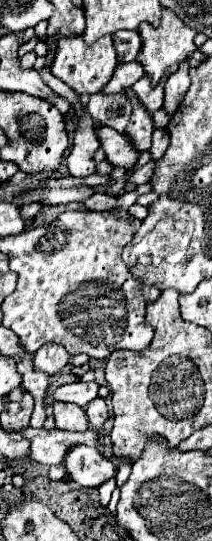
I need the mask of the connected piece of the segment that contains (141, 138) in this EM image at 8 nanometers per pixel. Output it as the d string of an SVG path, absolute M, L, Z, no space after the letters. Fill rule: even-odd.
M129 89L125 95L127 95L127 97L131 99L131 103L133 103L133 115L131 115L131 121L129 121L127 129L125 129L127 139L133 139L135 149L137 149L139 153L149 151L149 149L151 149L153 119L151 119L151 115L145 111L145 107L143 107L135 97L133 97L131 89Z

